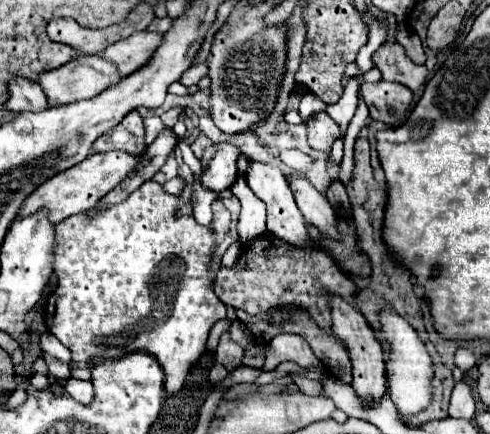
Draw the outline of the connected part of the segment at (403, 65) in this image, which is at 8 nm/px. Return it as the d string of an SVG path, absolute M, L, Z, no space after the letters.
M382 43L372 59L382 71L382 79L406 85L410 91L418 91L426 81L426 67L414 65L398 43Z

